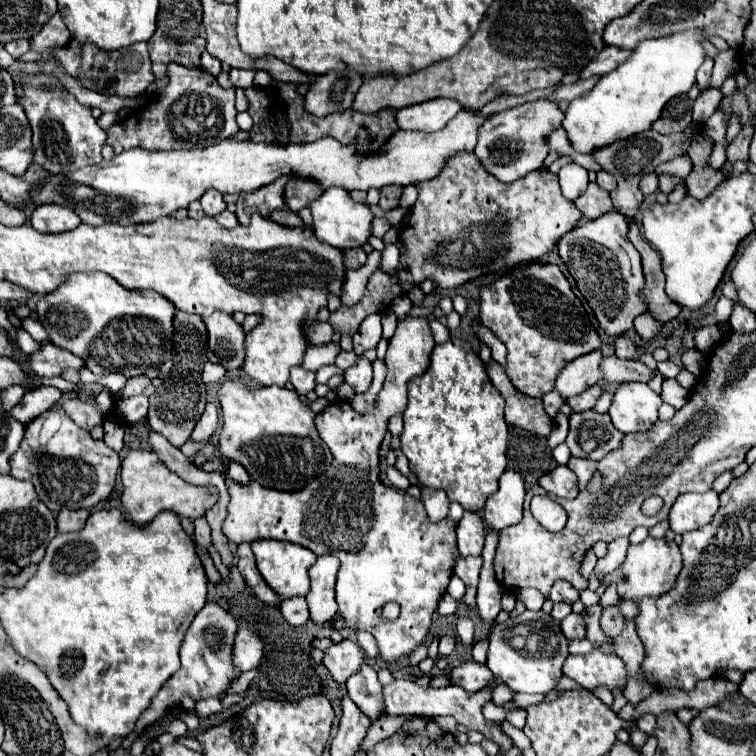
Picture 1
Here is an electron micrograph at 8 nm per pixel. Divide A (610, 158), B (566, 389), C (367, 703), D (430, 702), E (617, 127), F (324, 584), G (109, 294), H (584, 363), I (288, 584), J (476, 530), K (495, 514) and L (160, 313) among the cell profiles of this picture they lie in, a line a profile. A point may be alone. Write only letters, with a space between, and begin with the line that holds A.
A
B H
C
D
E
F
G L
I
J
K

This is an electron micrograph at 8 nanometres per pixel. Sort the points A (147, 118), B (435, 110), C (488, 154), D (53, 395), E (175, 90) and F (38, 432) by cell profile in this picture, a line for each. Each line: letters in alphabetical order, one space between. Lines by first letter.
A E
B
C
D
F

